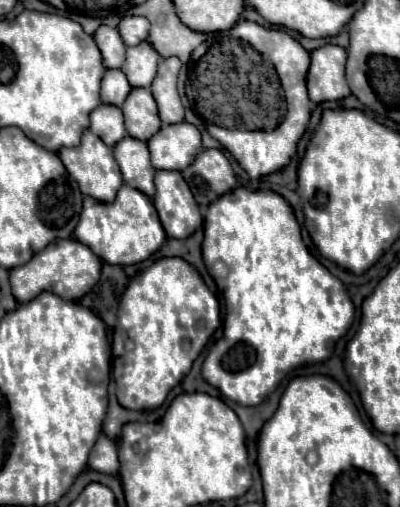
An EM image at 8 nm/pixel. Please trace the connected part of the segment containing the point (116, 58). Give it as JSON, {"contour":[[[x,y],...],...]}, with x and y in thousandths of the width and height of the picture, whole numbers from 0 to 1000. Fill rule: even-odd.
{"contour":[[[250,51],[235,63],[235,79],[255,103],[260,130],[265,134],[300,134],[310,126],[310,107],[315,107],[315,87],[295,71],[290,55],[275,51]]]}

